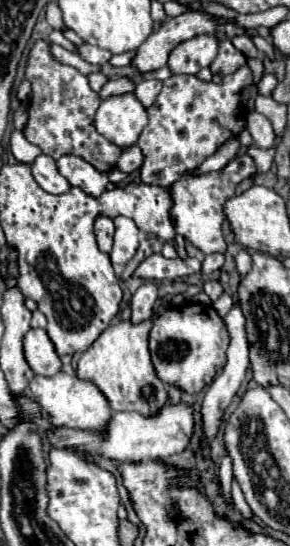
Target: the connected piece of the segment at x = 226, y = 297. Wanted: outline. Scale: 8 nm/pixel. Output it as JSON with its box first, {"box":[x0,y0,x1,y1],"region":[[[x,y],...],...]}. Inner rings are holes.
{"box":[213,293,233,318],"region":[[[223,293],[219,297],[219,300],[217,300],[215,304],[213,304],[213,308],[215,308],[217,312],[219,312],[219,316],[221,316],[221,318],[225,318],[225,316],[229,314],[229,311],[233,307],[233,305],[233,298],[229,294]]]}

